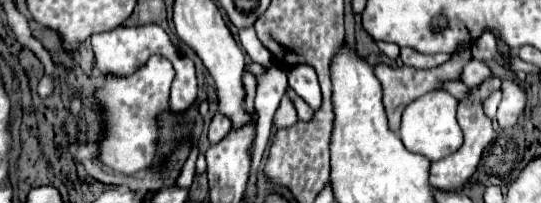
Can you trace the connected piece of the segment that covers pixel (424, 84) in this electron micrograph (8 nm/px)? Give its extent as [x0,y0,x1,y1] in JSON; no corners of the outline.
[373,45,471,131]

